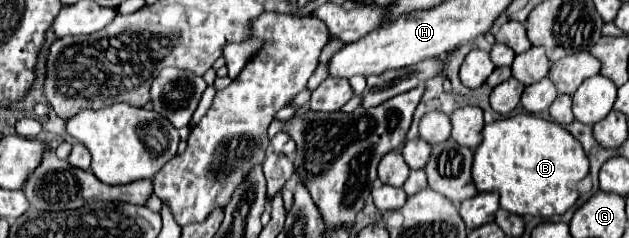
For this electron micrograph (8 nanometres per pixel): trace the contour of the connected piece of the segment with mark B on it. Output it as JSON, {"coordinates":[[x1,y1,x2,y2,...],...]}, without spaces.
{"coordinates":[[533,114,501,118,483,128,483,142,475,150,473,182,479,192,499,192,501,208,519,216,557,216,579,198,577,184,589,174,589,160,569,132]]}

